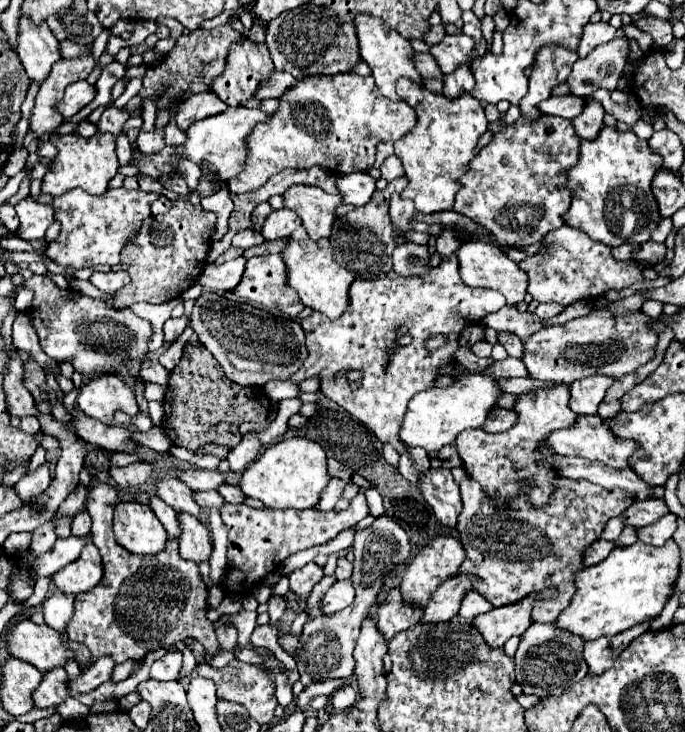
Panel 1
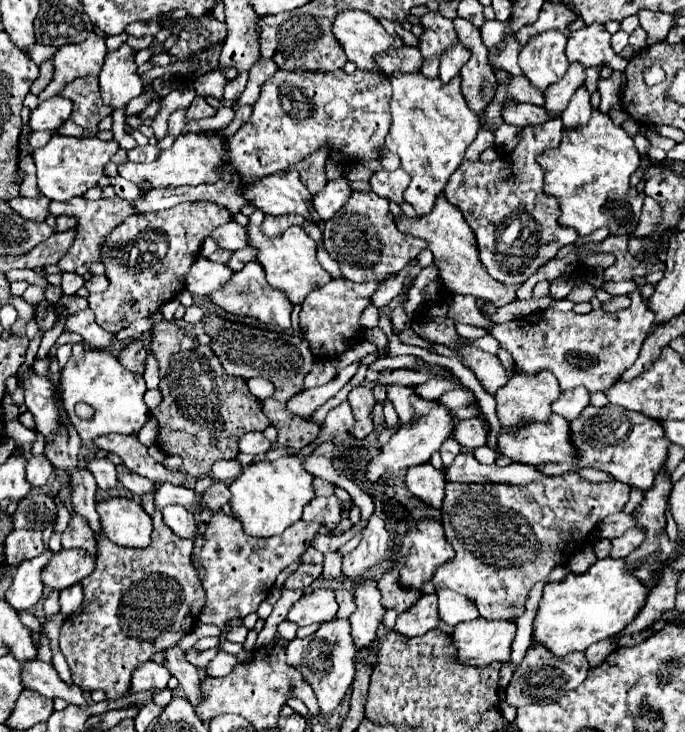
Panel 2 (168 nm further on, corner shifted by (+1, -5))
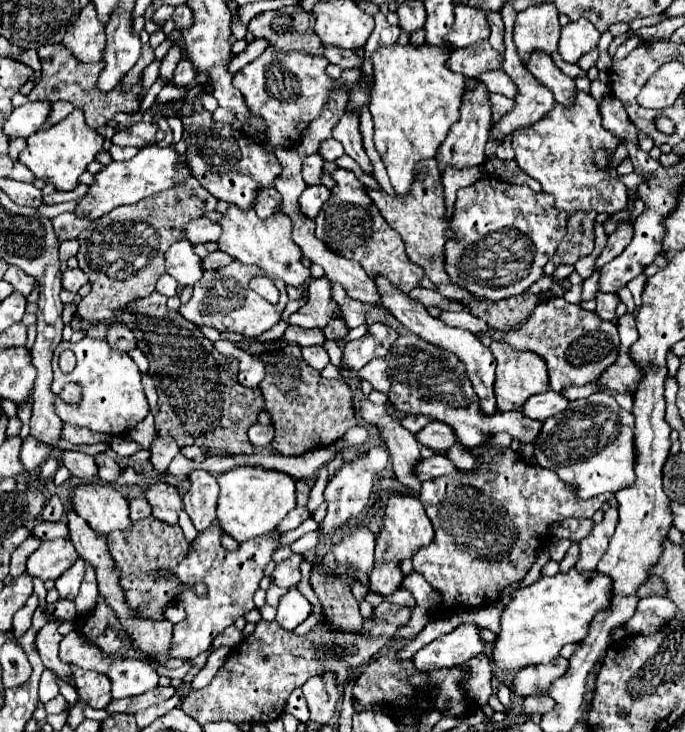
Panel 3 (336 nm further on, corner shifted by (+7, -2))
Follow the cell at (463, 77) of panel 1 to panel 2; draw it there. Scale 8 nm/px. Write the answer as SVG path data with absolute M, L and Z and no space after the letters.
M456 44L454 48L450 48L450 52L444 52L440 56L440 80L446 84L450 82L456 74L460 74L462 66L470 60L470 50L466 50L466 46Z

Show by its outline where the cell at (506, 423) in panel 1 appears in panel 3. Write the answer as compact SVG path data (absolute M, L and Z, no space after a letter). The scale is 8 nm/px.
M432 421L416 435L420 437L422 445L434 449L436 453L446 453L450 447L454 447L458 443L454 429L446 423L440 423L440 421Z

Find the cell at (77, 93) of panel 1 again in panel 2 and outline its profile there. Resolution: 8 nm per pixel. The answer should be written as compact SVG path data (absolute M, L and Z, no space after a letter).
M54 96L50 100L40 102L40 106L30 112L28 126L32 130L52 130L54 132L56 128L62 126L62 122L70 114L72 114L72 102L64 96Z

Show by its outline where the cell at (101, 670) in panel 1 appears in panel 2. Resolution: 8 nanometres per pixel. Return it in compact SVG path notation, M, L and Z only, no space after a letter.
M38 658L22 664L22 684L24 684L24 688L34 690L46 698L62 698L68 704L76 704L82 708L88 706L82 696L82 688L64 684L60 680L58 672L54 670L54 666L46 664Z

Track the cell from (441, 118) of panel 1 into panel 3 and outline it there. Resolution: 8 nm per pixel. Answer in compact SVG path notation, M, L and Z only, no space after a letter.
M398 43L390 47L380 47L376 53L372 53L376 91L372 91L372 101L368 109L374 119L374 143L376 151L380 153L386 165L390 183L400 197L410 195L410 187L418 175L416 163L436 159L438 149L444 143L444 137L448 135L448 129L460 121L460 89L464 89L464 75L448 69L446 65L448 57L450 55L444 53L442 49L432 49L428 45L402 47Z

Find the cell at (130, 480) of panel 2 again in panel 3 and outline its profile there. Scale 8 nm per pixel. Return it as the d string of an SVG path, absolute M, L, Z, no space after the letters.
M104 453L96 455L96 465L100 465L98 477L106 483L114 483L122 475L122 469L118 467L118 463L114 459L110 459L108 455L104 455Z

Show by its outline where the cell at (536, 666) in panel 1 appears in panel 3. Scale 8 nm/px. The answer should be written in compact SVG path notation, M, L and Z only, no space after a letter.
M558 657L550 665L528 665L526 669L520 669L514 675L510 683L510 691L514 697L520 697L520 699L538 695L538 693L548 693L552 683L560 679L566 671L568 671L568 659L564 657Z

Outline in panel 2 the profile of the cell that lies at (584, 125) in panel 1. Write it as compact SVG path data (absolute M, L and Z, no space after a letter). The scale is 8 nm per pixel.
M586 86L578 88L578 92L574 92L568 108L562 112L562 122L568 128L576 128L576 126L584 126L588 124L592 114L592 106L590 106L590 94L586 90Z

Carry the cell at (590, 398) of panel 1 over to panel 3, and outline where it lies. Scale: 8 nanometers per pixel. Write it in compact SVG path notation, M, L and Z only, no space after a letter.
M552 389L536 395L536 397L530 397L526 403L524 403L524 409L522 413L526 417L532 417L532 419L538 419L538 421L546 421L548 417L564 411L568 407L568 399L562 395L562 393L556 393Z

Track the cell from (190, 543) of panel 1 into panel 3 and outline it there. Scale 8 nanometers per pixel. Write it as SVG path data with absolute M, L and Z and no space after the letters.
M166 483L152 485L146 493L146 499L152 505L152 517L154 519L164 521L168 525L178 523L178 513L182 511L182 497L174 487L170 487Z

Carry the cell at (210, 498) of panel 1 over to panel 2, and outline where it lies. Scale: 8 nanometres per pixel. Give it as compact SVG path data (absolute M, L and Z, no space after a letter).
M162 484L160 490L156 492L156 498L154 498L154 504L158 510L166 508L168 504L182 504L186 508L194 506L196 504L196 494L194 490L188 490L184 486L174 486L174 484Z

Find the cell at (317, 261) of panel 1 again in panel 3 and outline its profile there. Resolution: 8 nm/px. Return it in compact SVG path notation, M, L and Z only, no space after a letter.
M232 205L220 219L220 225L224 229L218 243L222 251L244 265L262 269L272 279L282 279L286 285L304 291L304 285L306 281L310 281L312 275L310 269L302 263L300 247L292 241L292 219L288 215L280 213L280 217L268 217L268 221L260 221L252 209L242 211L240 207Z

